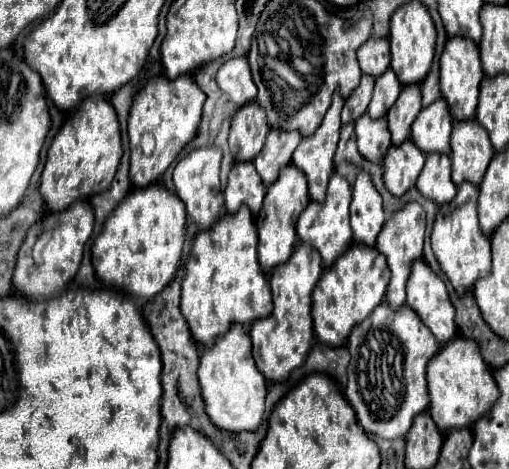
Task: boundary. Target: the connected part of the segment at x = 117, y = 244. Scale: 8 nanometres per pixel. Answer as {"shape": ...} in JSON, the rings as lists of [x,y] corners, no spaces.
{"shape":[[[160,184],[134,188],[110,214],[102,234],[92,246],[92,264],[98,278],[134,298],[150,300],[160,294],[176,276],[186,232],[186,210],[182,200]]]}

